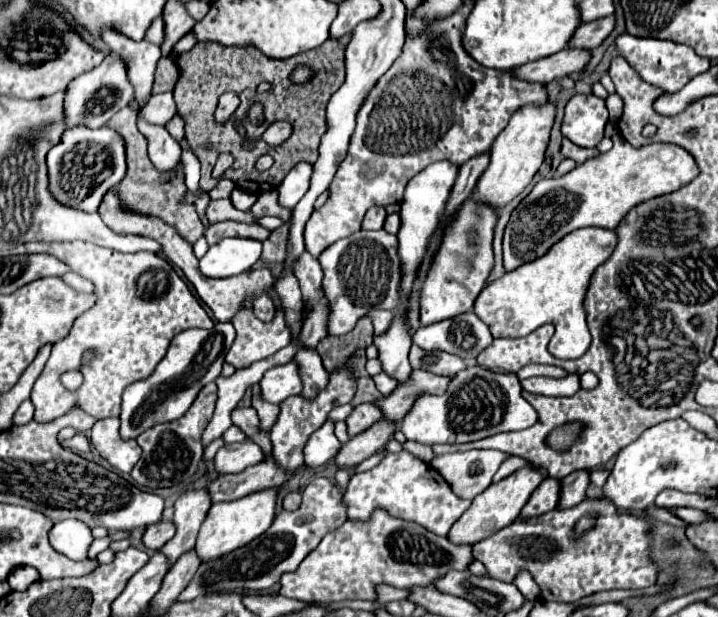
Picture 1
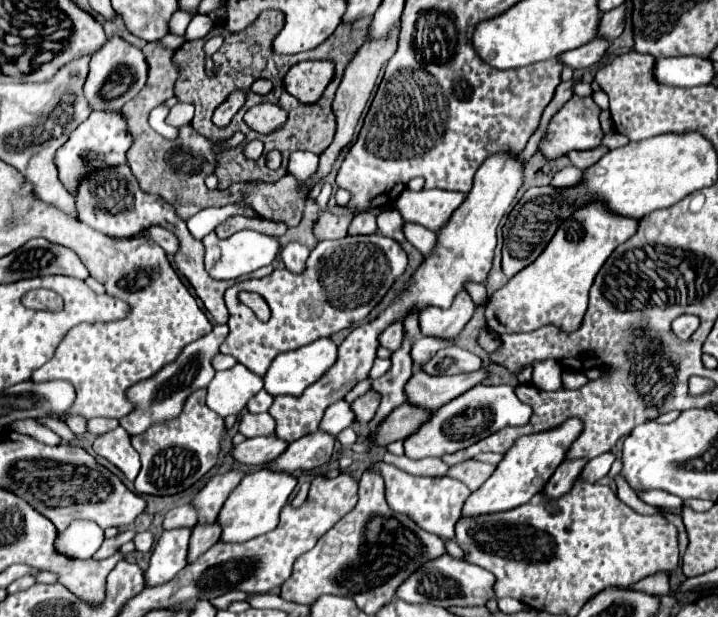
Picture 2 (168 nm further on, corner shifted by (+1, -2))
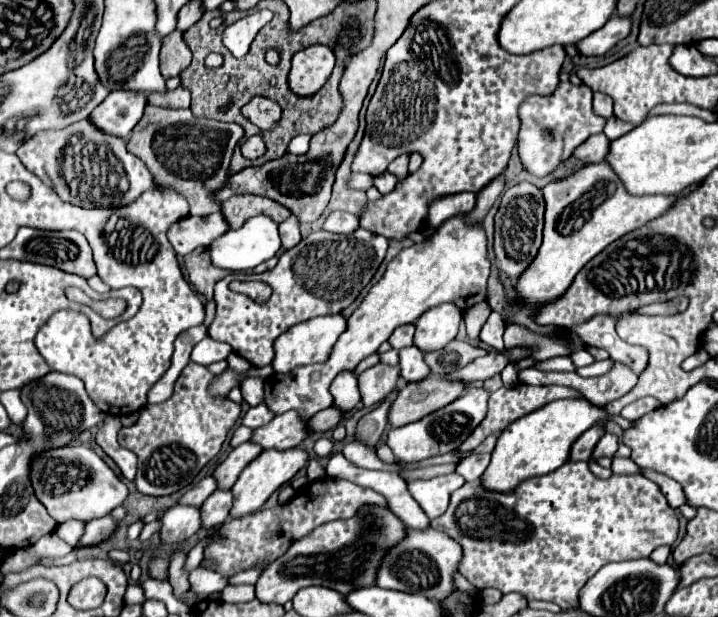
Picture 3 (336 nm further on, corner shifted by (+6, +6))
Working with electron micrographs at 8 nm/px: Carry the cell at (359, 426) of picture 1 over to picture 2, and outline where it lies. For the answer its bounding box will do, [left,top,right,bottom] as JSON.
[351,389,379,425]

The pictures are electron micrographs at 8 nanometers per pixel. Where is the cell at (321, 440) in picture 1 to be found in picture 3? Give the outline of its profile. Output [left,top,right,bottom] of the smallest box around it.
[330,371,360,411]

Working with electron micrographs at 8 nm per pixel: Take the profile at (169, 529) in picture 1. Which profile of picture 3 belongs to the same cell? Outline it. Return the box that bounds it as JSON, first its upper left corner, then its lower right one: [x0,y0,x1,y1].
[178,475,216,507]

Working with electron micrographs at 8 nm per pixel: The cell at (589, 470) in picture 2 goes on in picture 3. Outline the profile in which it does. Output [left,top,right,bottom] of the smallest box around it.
[594,433,618,459]

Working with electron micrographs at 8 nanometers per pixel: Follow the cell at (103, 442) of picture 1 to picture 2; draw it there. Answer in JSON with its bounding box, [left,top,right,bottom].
[93,426,139,479]

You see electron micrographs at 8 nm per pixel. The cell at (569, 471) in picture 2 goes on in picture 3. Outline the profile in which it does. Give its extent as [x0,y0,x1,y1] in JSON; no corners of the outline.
[570,425,604,461]

